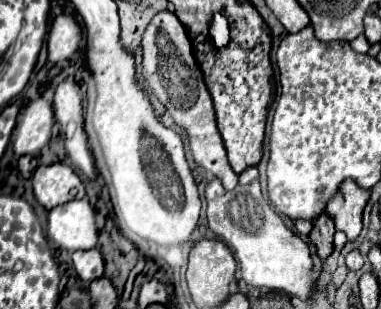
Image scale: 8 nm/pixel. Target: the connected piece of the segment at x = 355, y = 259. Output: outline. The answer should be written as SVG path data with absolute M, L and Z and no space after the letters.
M358 249L350 251L350 253L346 255L346 265L348 265L350 271L358 271L358 269L364 265L364 257L362 257L362 253L360 253Z

